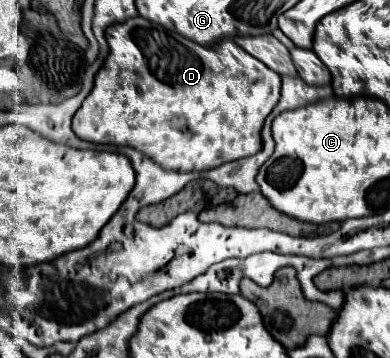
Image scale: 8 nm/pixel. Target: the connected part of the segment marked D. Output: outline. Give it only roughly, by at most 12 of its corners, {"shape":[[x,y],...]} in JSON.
{"shape":[[107,27],[77,137],[171,171],[261,149],[281,77],[231,39]]}

